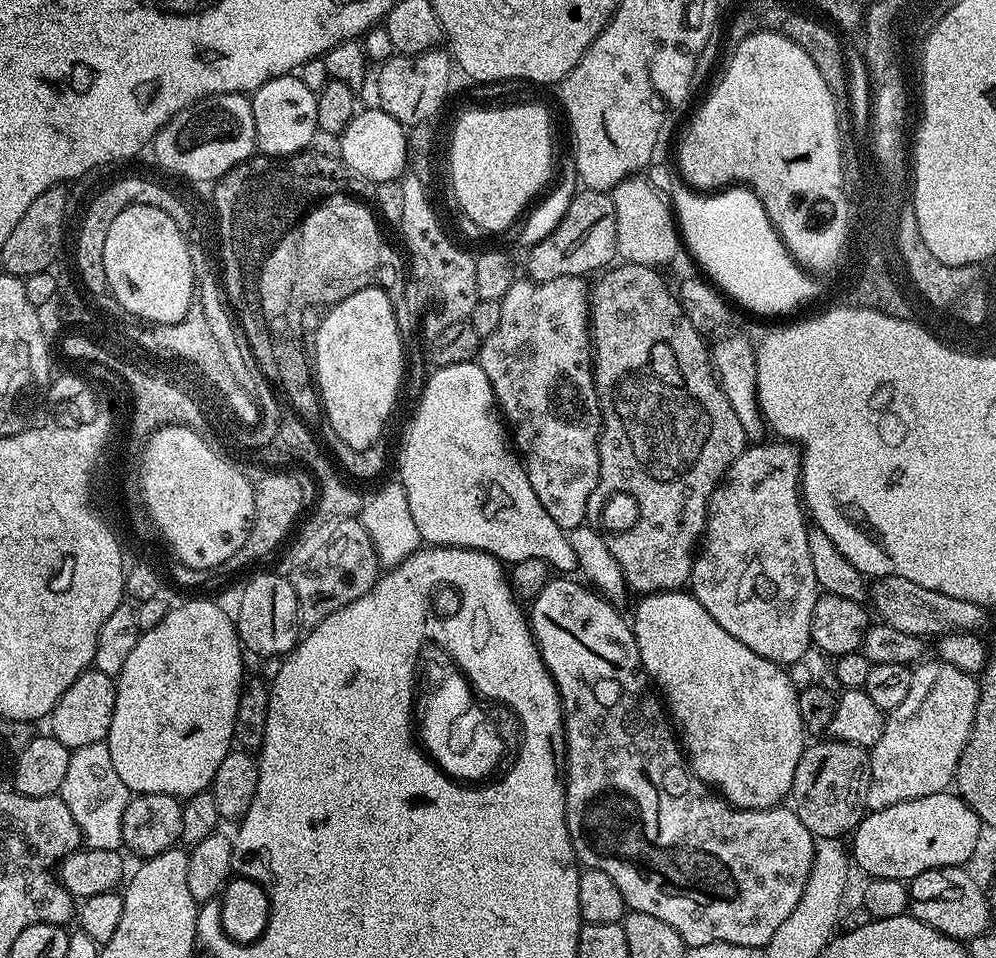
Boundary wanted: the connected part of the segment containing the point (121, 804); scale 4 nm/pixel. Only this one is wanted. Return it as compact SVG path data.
M107 743L80 747L72 752L60 795L78 822L81 835L89 847L118 850L123 845L123 814L132 793L118 776Z

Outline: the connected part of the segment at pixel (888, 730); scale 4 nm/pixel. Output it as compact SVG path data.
M928 658L915 665L910 694L906 694L898 707L887 713L882 738L878 738L870 750L869 782L863 807L868 812L881 812L890 806L898 806L898 802L926 798L926 794L945 791L955 781L956 767L962 750L968 745L979 701L980 685L973 673L958 670L939 658Z

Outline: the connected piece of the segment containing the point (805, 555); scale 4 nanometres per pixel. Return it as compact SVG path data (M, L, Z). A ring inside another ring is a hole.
M764 443L745 447L709 500L708 521L701 550L693 561L690 588L696 600L728 634L762 658L791 666L803 661L811 649L813 612L820 587L810 557L810 528L806 526L808 520L800 493L801 449L795 443Z

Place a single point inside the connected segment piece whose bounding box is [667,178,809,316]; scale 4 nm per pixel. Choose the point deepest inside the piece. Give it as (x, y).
(728, 231)

